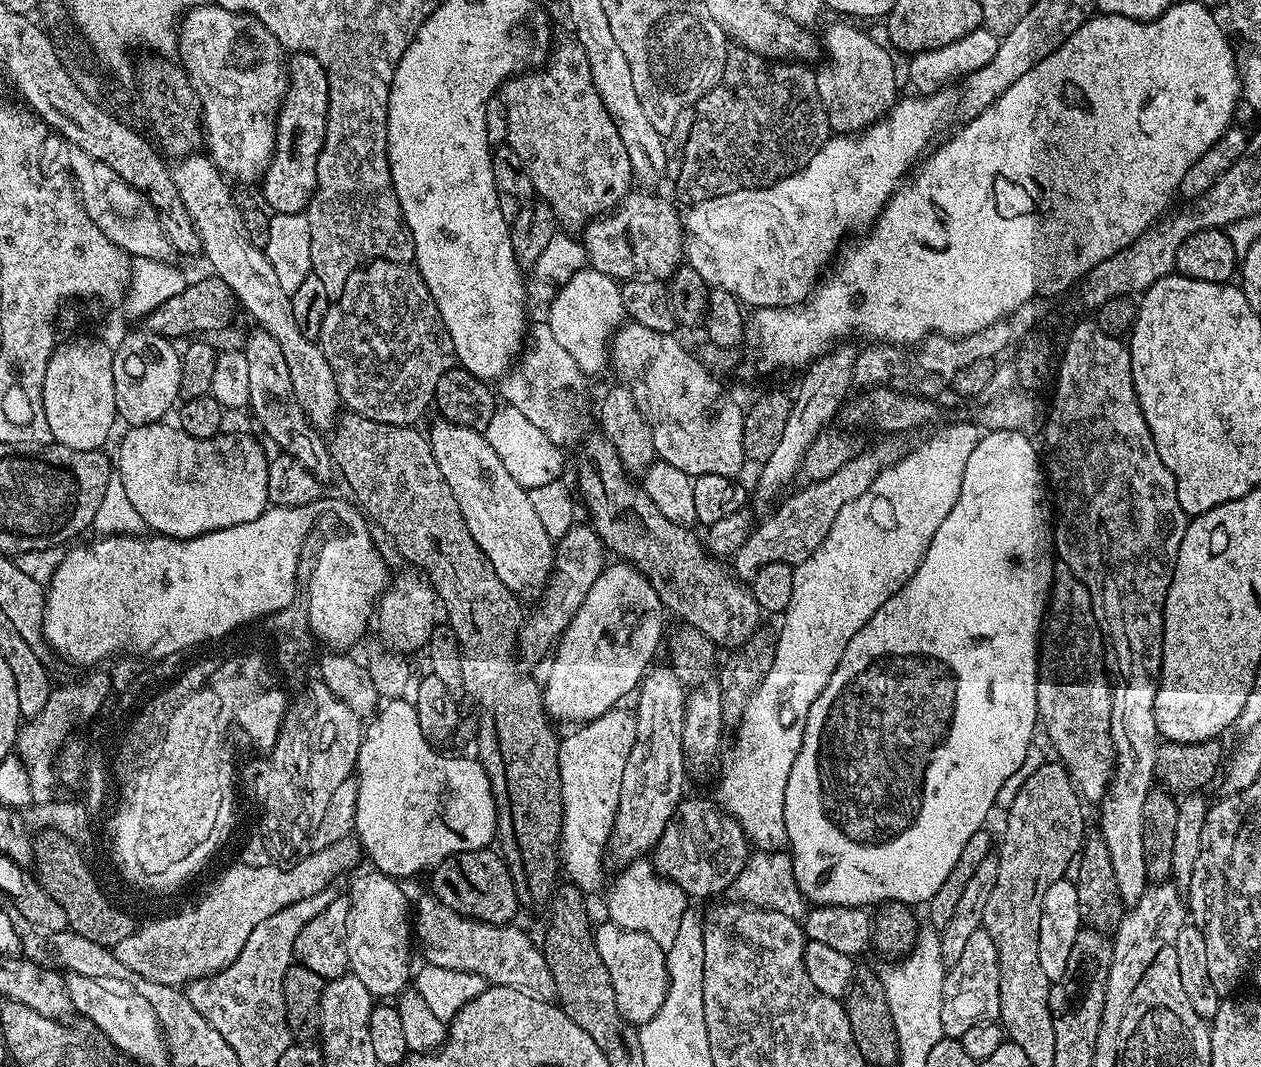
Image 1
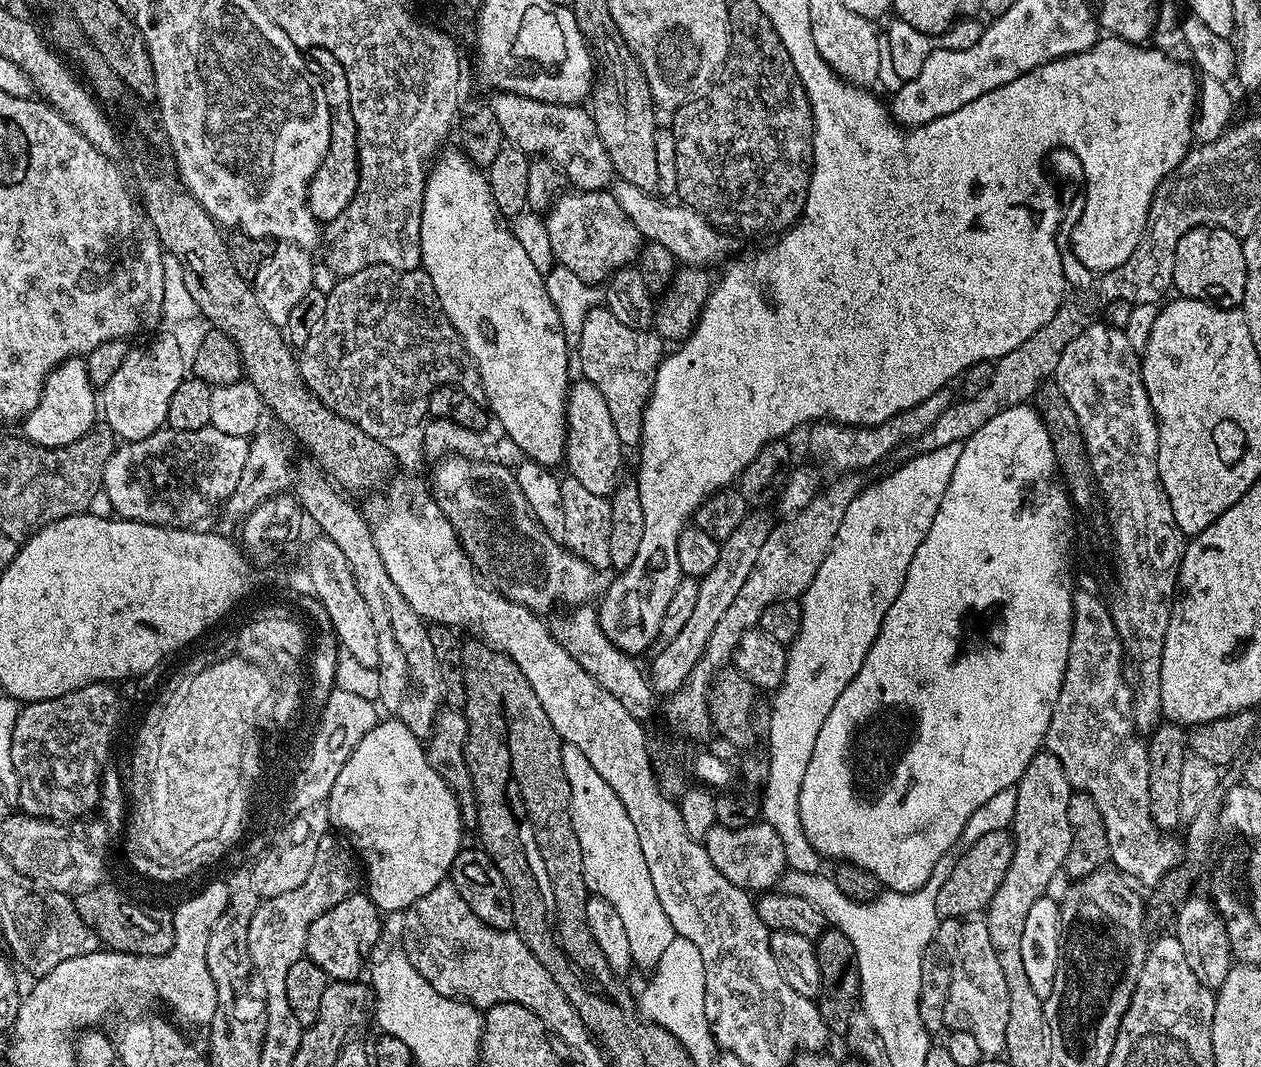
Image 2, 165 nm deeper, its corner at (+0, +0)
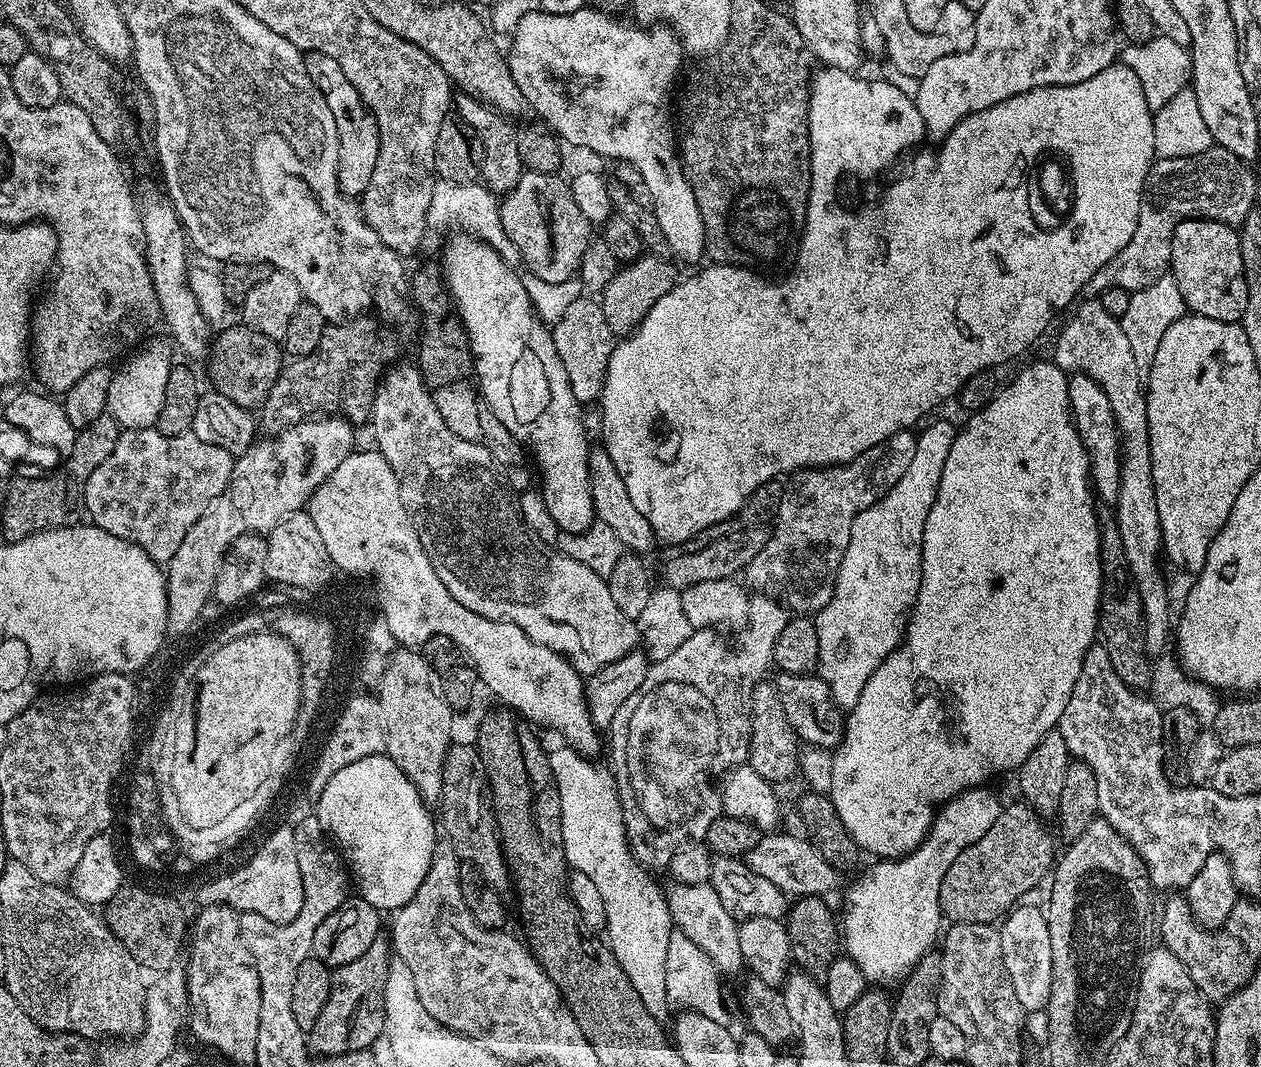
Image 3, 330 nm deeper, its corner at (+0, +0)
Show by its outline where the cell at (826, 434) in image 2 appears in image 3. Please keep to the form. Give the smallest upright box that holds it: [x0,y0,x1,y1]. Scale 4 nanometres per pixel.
[742,430,917,614]

